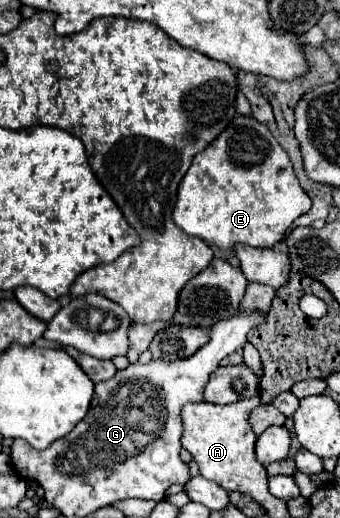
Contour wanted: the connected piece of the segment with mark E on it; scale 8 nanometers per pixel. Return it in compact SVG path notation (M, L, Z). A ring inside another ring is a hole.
M236 116L230 126L192 160L190 170L178 186L178 196L172 212L172 220L186 234L202 238L204 242L216 244L218 248L232 250L236 244L272 248L276 242L286 238L292 222L310 210L312 200L300 188L292 162L284 148L274 140L270 130L250 116Z

